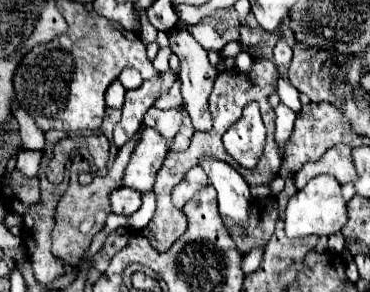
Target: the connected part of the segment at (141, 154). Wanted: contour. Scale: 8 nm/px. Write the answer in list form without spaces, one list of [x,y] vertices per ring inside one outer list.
[[[142,129],[142,139],[132,153],[132,159],[124,173],[124,187],[132,187],[136,191],[148,191],[154,185],[154,175],[160,169],[162,161],[168,155],[168,141],[154,133],[154,129]]]

